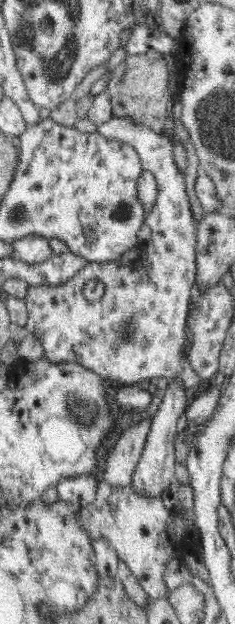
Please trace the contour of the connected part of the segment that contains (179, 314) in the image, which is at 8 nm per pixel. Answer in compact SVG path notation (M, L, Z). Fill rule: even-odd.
M112 116L109 121L98 124L98 132L109 139L125 142L139 154L142 169L155 176L158 196L146 217L146 223L153 231L148 244L141 245L119 259L103 263L90 263L79 270L66 283L53 285L31 285L23 300L28 311L25 331L41 341L45 359L52 363L68 362L79 364L101 376L110 385L137 386L142 379L156 378L160 381L180 381L191 393L203 382L186 359L185 327L188 307L191 305L196 285L196 234L199 223L191 213L191 204L185 190L185 175L174 160L172 143L163 134L155 133L147 126L139 125L130 117ZM89 280L105 284L101 301L89 303L82 295L83 286Z

